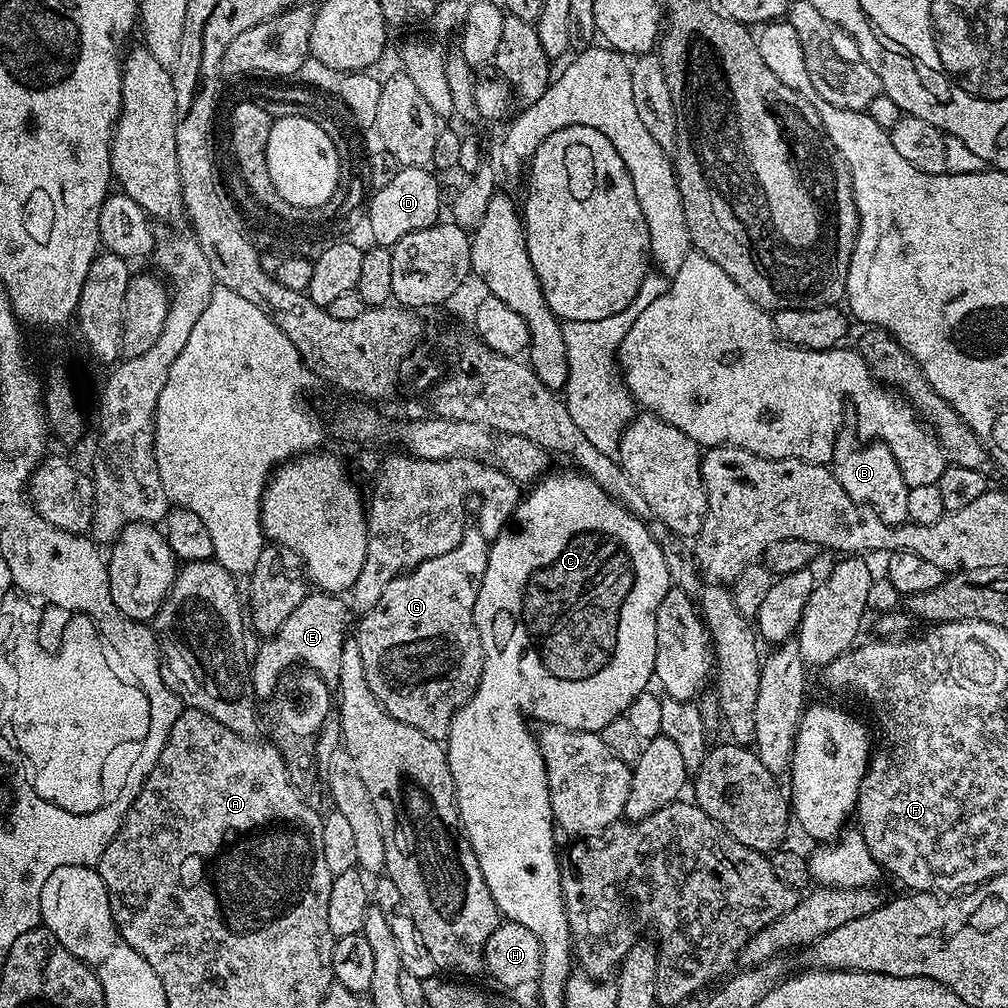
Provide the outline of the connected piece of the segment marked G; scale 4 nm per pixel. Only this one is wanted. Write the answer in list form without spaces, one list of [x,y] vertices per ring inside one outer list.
[[[469,527],[464,533],[462,542],[458,546],[454,546],[454,550],[446,550],[446,554],[438,554],[438,558],[430,558],[413,568],[412,571],[401,572],[398,578],[394,578],[390,582],[390,586],[386,586],[386,590],[382,590],[382,598],[378,598],[378,602],[374,602],[374,608],[359,617],[360,625],[357,626],[356,632],[354,628],[354,639],[358,642],[358,651],[362,654],[362,667],[366,670],[366,682],[370,682],[370,690],[374,690],[374,698],[378,698],[381,706],[391,716],[398,718],[398,722],[406,722],[406,726],[414,726],[414,730],[422,730],[422,734],[441,742],[447,741],[450,722],[454,718],[454,714],[463,704],[467,704],[472,699],[478,682],[482,678],[484,651],[474,622],[474,602],[478,602],[478,590],[482,586],[482,578],[486,574],[489,547],[490,541],[480,533],[479,527]]]

